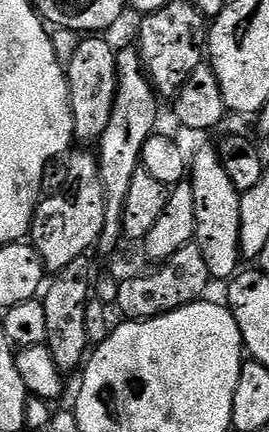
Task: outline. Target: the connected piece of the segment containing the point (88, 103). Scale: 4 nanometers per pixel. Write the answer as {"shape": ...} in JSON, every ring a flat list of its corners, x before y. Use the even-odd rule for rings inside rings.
{"shape":[[97,34,86,35,84,39,78,43,76,54,74,54,74,56,69,60,68,65,65,68,65,77,69,83,69,105,73,111,73,134,78,141,82,140,82,142,85,143,82,145,85,146,96,145,98,141,100,141,103,130,107,130,107,122,111,122,111,114,113,113,113,107,115,106,115,94,117,93,117,52,115,51,115,48,112,48,112,46,108,44,107,41,101,39,105,38,102,38]]}

